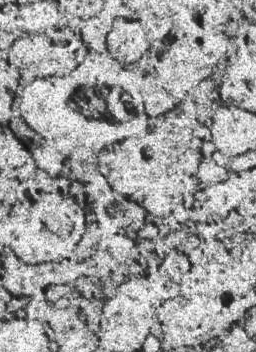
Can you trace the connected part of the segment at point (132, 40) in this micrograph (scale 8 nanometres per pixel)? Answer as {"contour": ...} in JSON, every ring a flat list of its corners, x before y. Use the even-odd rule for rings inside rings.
{"contour":[[121,19,115,23,111,33,109,53,121,63,137,63,147,57,151,45,139,19]]}

